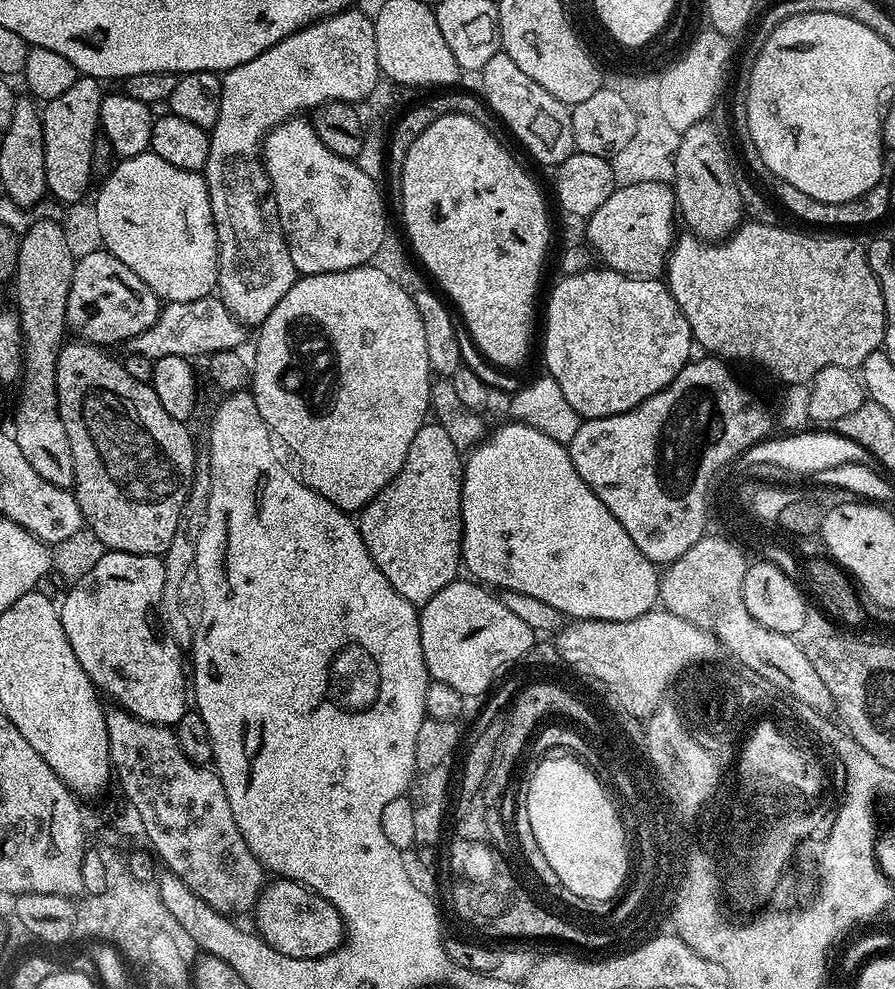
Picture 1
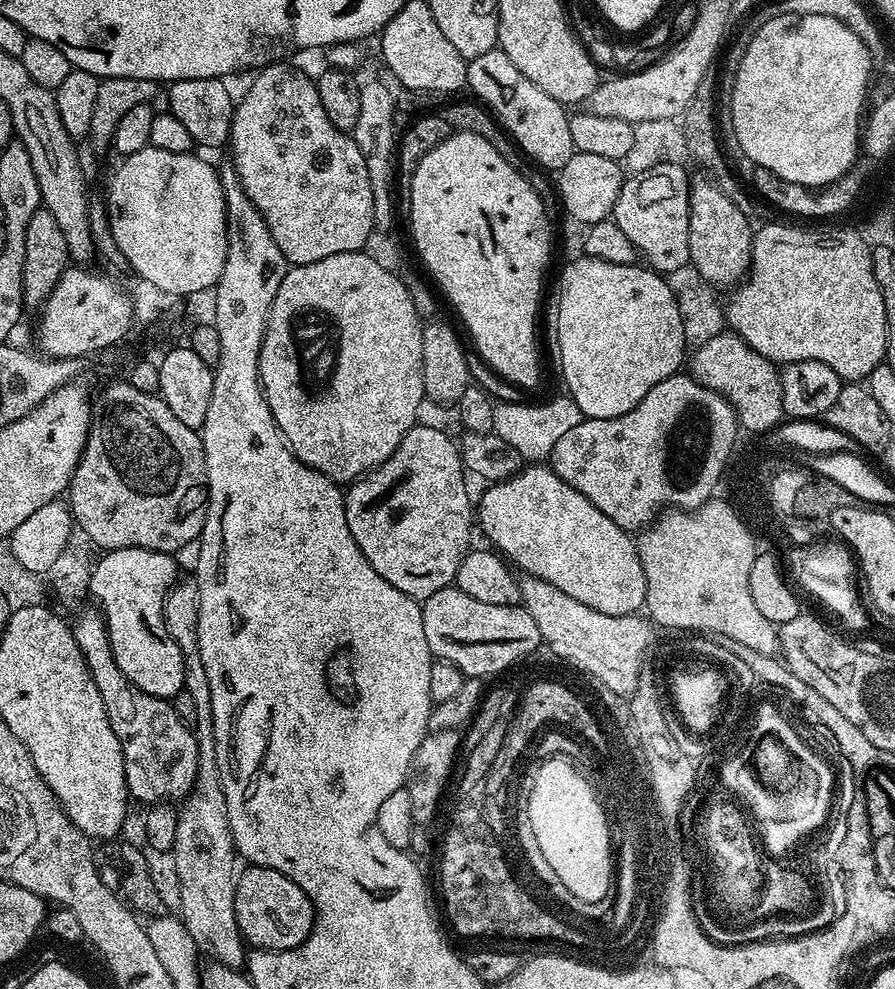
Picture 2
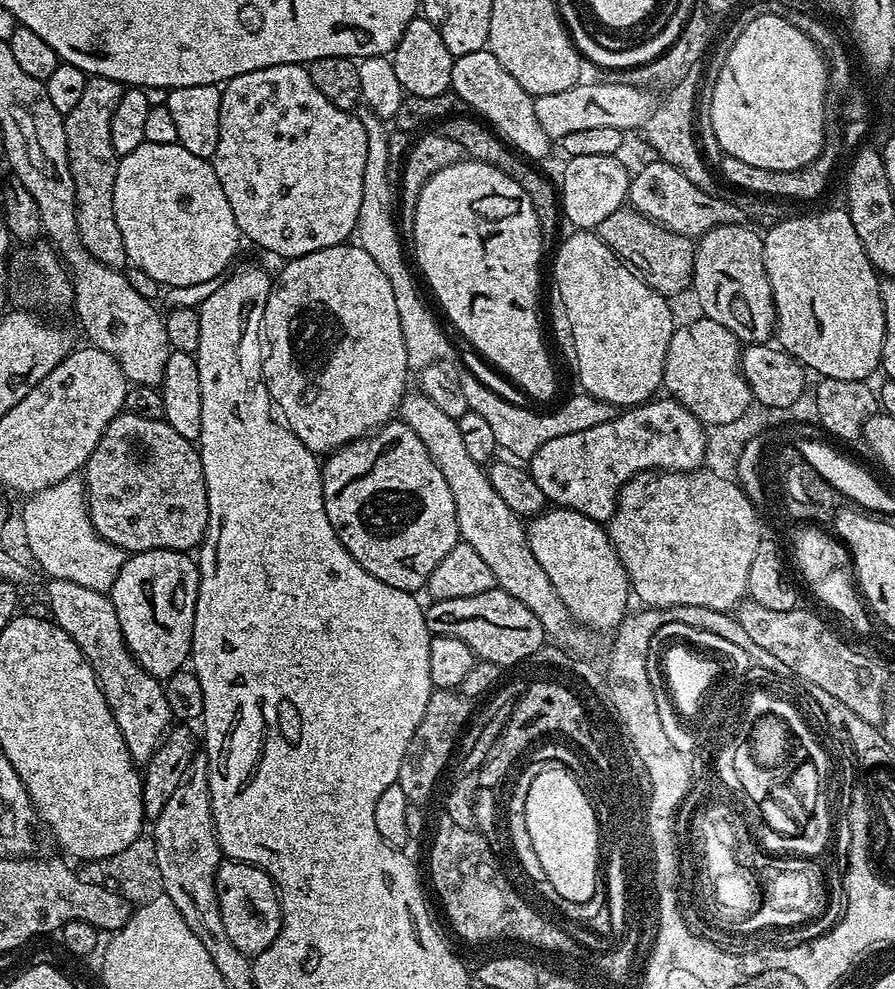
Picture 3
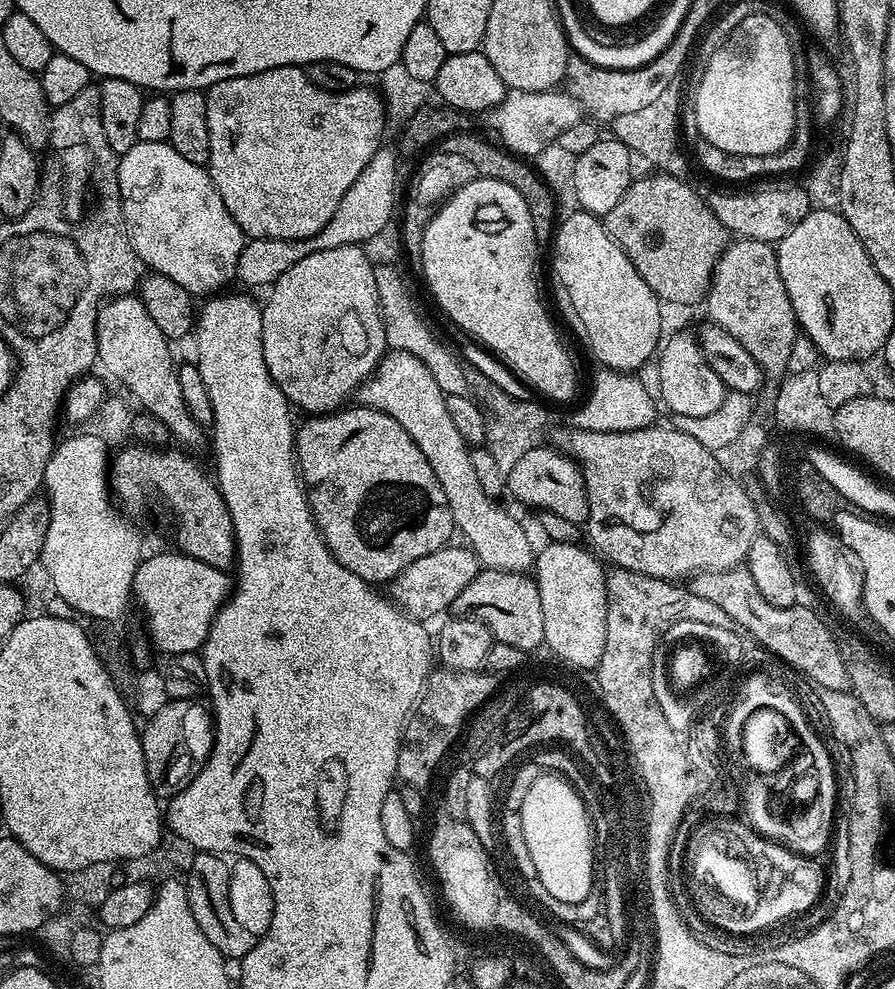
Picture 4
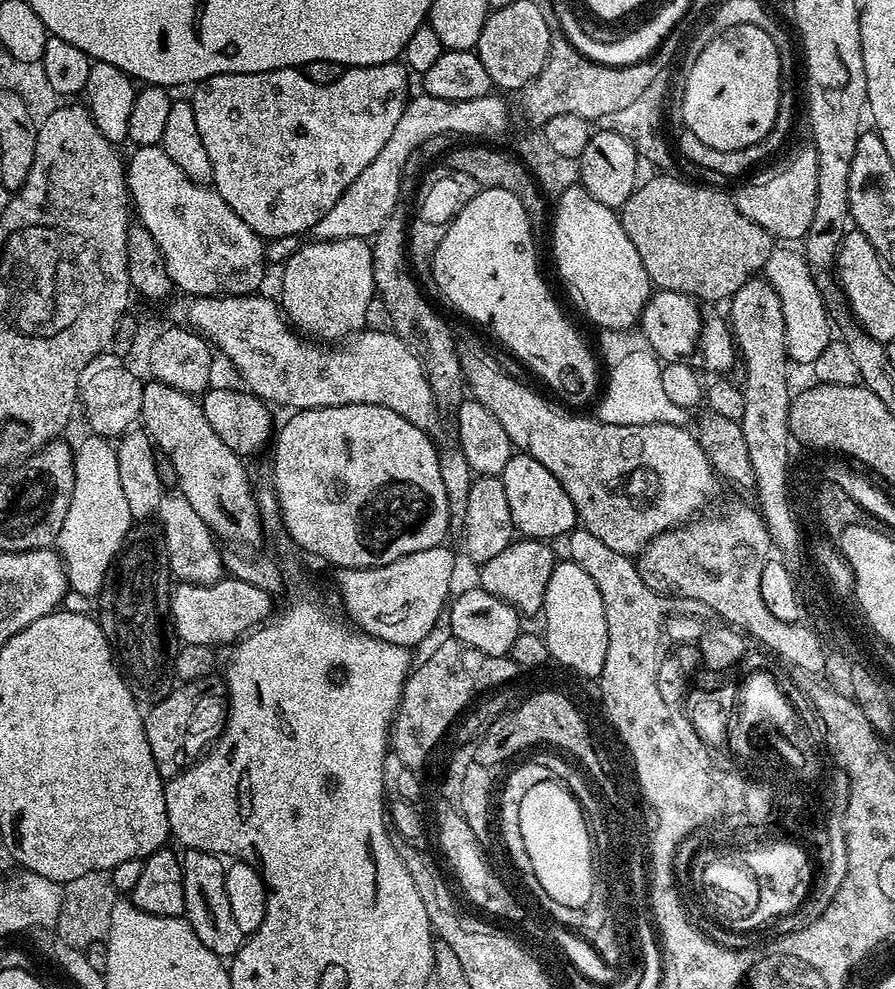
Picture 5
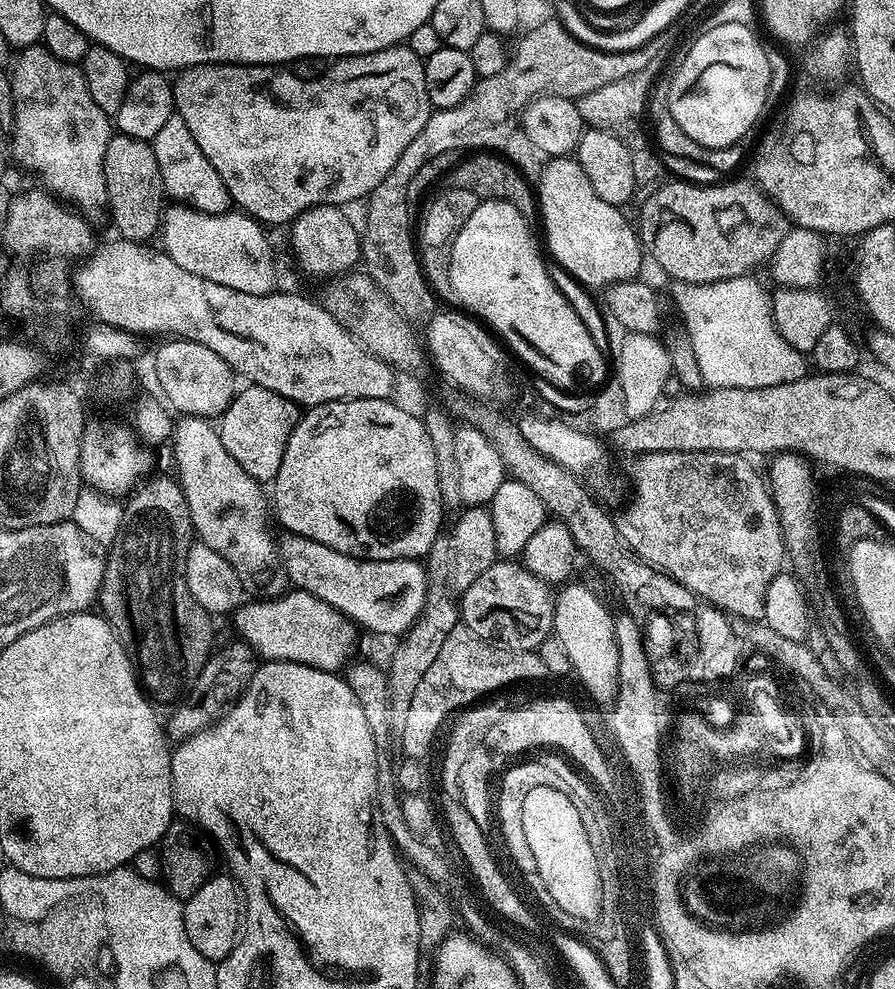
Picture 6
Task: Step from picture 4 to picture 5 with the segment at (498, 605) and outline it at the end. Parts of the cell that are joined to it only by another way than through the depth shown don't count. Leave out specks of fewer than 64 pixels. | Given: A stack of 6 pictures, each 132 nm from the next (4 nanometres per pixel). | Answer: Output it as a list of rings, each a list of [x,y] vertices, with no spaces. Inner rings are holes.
[[[513,539],[506,550],[502,550],[502,554],[494,554],[494,558],[479,565],[479,587],[502,598],[525,617],[532,616],[535,612],[537,615],[544,607],[546,582],[550,582],[550,574],[554,574],[558,563],[558,556],[552,553],[552,547],[551,543],[543,540]]]

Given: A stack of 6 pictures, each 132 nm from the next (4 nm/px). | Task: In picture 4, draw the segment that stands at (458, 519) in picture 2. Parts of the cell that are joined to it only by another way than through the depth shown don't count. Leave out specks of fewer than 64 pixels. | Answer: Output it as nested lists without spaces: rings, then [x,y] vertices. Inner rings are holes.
[[[348,406],[343,410],[327,414],[316,414],[305,419],[308,421],[301,428],[299,425],[295,429],[296,463],[301,477],[305,481],[312,480],[312,488],[310,484],[307,489],[308,507],[312,509],[312,516],[316,520],[317,528],[320,529],[320,536],[334,554],[334,558],[338,562],[342,562],[342,566],[346,566],[346,570],[350,570],[350,574],[358,574],[358,578],[362,578],[367,584],[387,585],[399,572],[406,570],[406,566],[418,562],[418,558],[426,558],[426,554],[434,554],[434,550],[445,547],[451,541],[448,539],[454,536],[454,525],[450,514],[450,502],[446,502],[446,494],[442,494],[442,486],[438,486],[438,478],[434,478],[434,470],[430,470],[430,462],[426,462],[426,454],[422,454],[422,450],[414,442],[414,438],[410,438],[410,434],[406,434],[406,430],[402,430],[402,426],[398,426],[398,422],[394,422],[394,418],[382,414],[377,408],[352,407]]]

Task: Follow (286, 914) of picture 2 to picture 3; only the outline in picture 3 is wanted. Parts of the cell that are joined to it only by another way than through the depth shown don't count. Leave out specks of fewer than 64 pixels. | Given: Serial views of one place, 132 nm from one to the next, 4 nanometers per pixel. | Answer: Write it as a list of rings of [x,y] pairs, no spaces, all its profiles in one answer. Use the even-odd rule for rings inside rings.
[[[225,859],[216,872],[216,897],[220,903],[222,926],[230,934],[230,942],[250,958],[262,954],[278,938],[284,924],[280,894],[275,882],[263,870],[242,860]]]

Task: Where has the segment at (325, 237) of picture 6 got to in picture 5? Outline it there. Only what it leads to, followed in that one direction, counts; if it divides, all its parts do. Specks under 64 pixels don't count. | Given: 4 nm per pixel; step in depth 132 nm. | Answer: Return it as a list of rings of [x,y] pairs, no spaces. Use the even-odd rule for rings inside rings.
[[[358,237],[337,240],[315,240],[301,243],[288,260],[283,262],[284,277],[280,280],[278,303],[293,329],[316,342],[340,342],[359,333],[368,320],[368,307],[374,304],[374,270],[372,246],[367,239]]]

